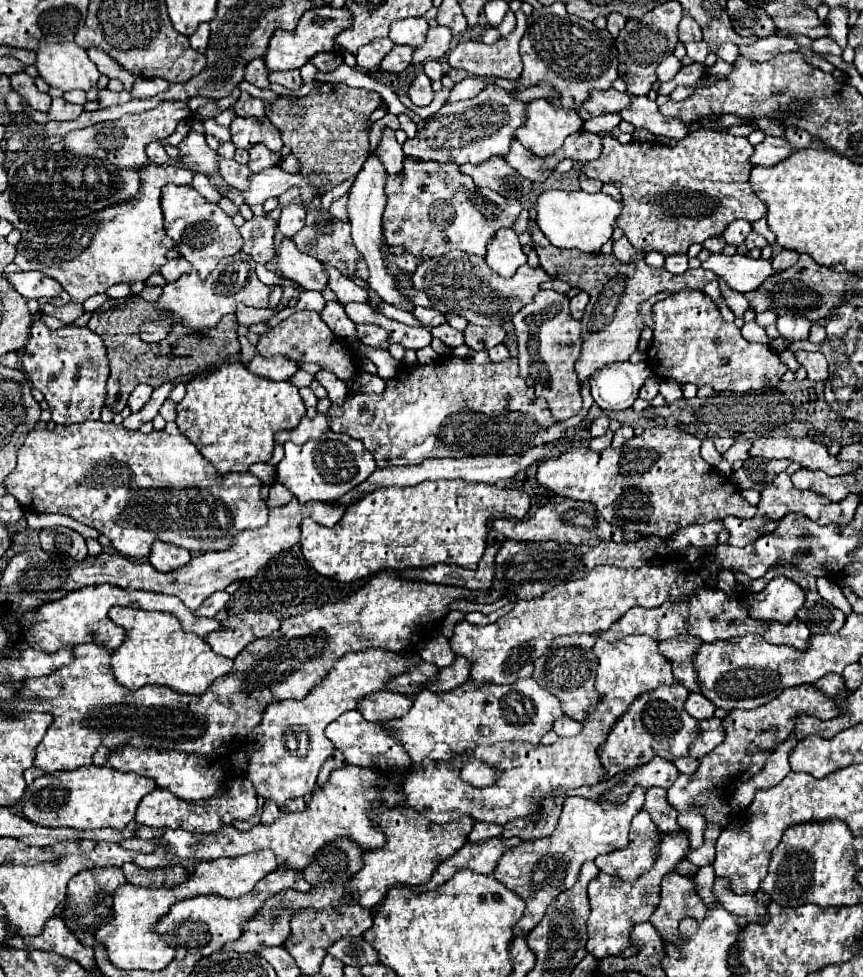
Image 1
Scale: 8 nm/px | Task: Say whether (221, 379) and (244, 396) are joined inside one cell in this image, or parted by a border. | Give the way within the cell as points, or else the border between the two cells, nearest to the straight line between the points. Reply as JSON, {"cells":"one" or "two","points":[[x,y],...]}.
{"cells":"one","points":[[225,387]]}

